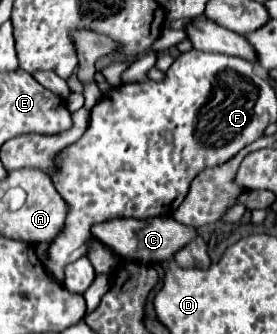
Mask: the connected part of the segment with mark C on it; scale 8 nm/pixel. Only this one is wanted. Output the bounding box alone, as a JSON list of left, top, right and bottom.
[92,216,198,262]

